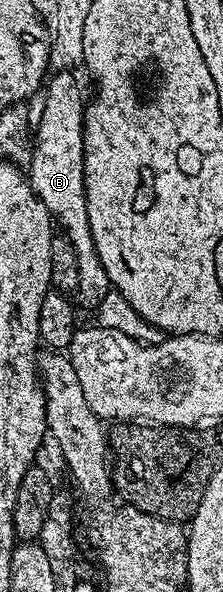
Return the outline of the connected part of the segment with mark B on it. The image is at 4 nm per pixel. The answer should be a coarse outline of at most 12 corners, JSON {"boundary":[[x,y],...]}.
{"boundary":[[73,70],[44,89],[26,174],[78,259],[74,297],[112,286],[88,224],[86,95]]}

